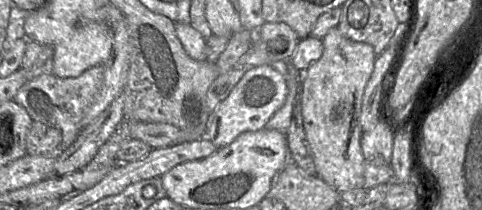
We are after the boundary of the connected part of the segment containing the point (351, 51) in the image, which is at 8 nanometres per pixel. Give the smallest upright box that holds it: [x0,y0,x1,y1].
[301,27,377,193]

